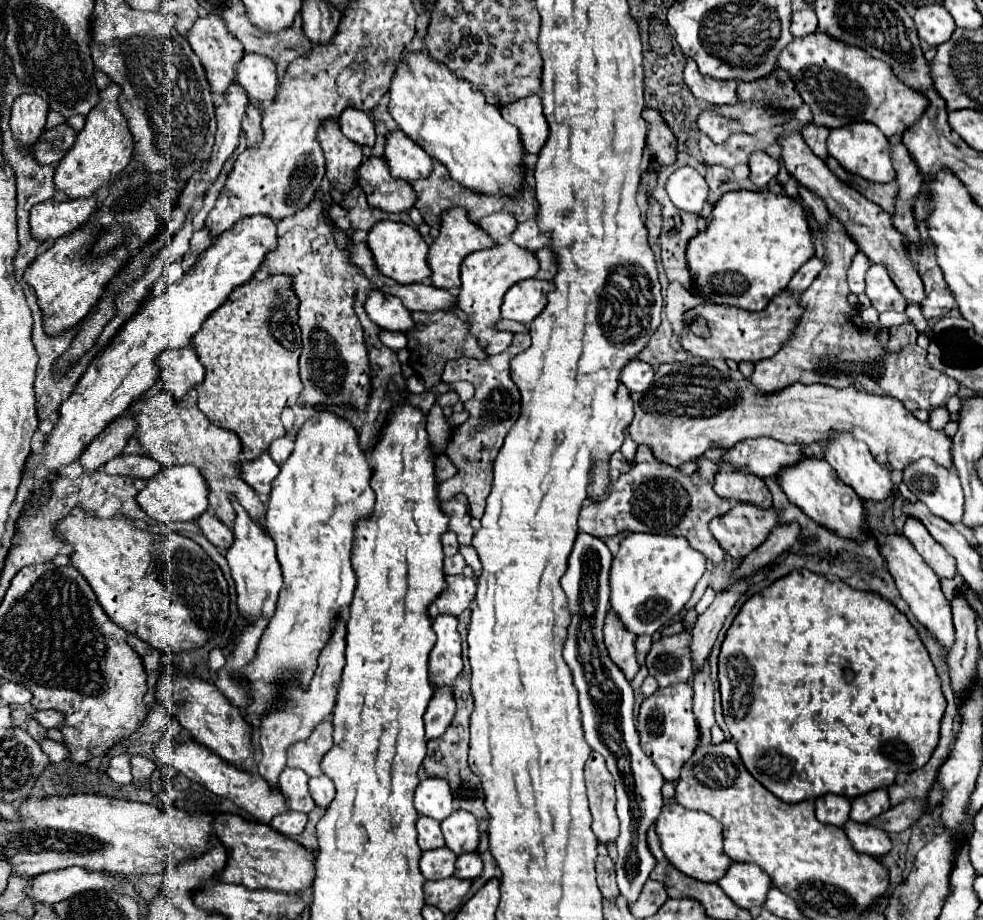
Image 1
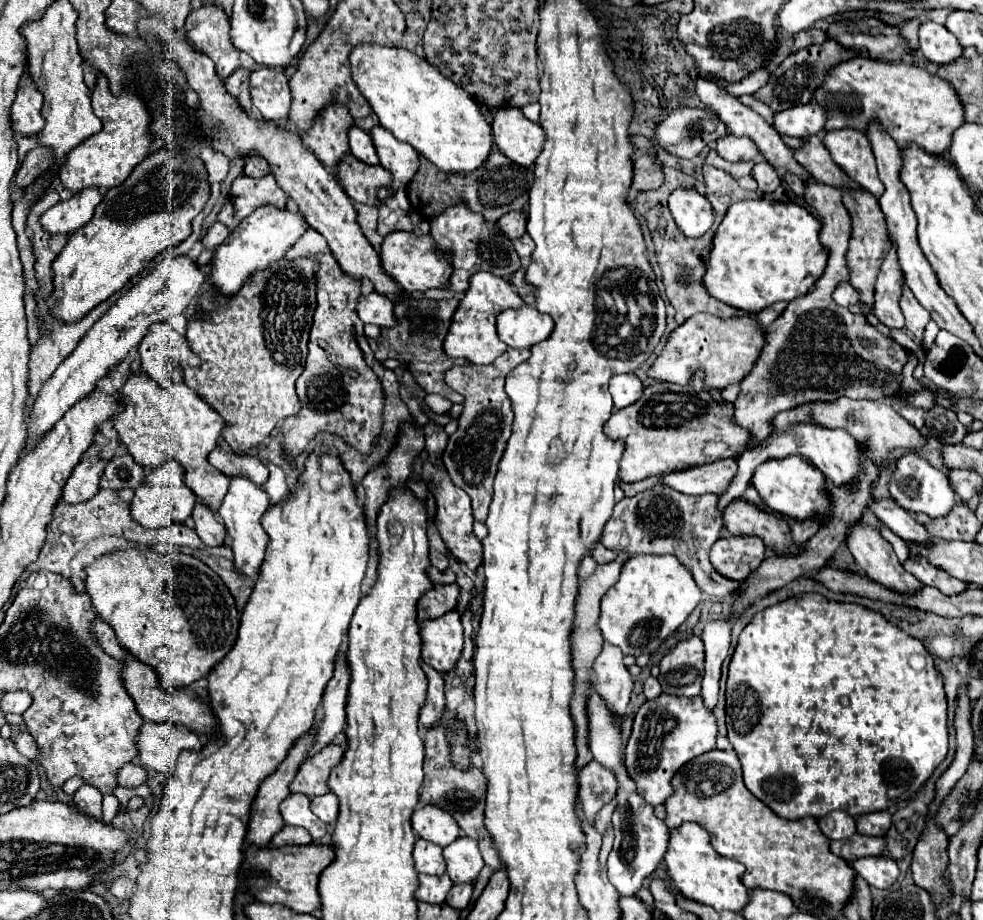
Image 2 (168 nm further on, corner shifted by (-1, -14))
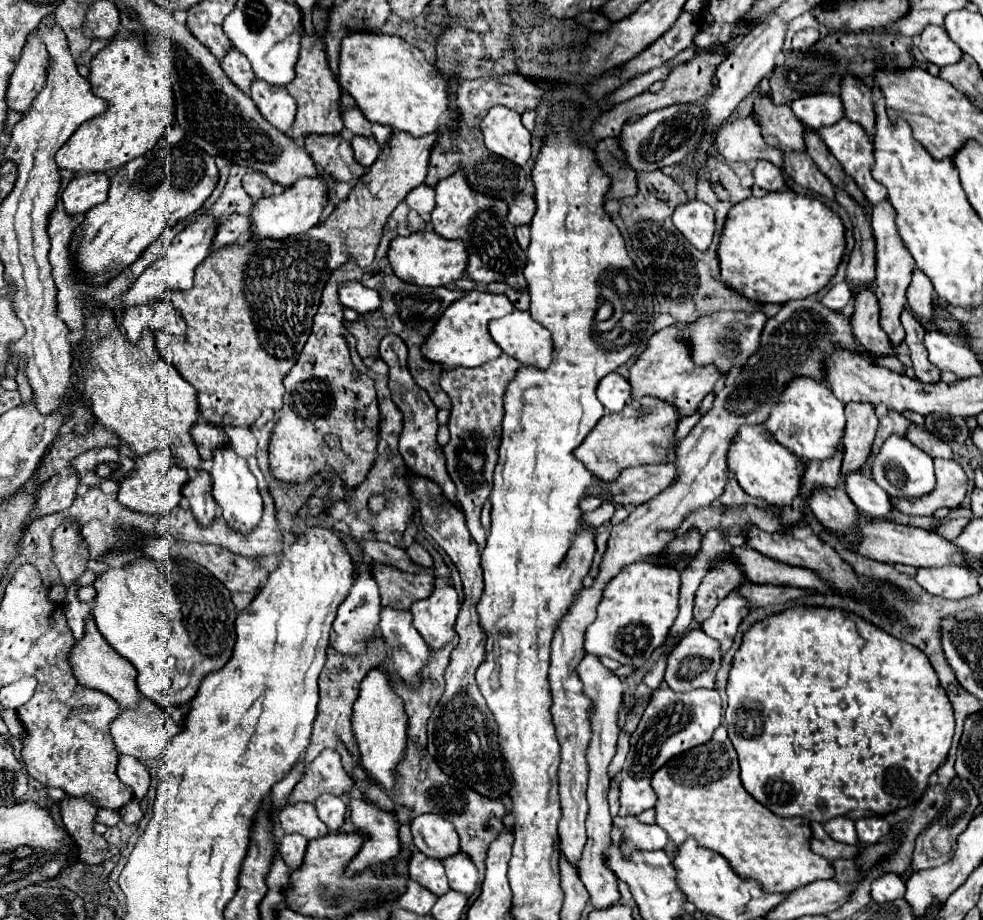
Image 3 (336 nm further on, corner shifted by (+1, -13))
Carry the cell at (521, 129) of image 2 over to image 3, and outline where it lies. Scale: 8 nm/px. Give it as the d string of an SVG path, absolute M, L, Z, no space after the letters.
M492 107L480 123L488 151L524 165L530 159L530 131L522 125L520 115L508 107Z

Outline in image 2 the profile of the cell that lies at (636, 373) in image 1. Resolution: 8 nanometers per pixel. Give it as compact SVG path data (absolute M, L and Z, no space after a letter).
M618 374L610 380L610 394L614 398L614 408L626 408L640 400L644 384L636 374Z

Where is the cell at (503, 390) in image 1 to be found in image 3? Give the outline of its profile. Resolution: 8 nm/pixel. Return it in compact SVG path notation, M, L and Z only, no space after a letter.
M500 355L492 363L476 369L452 369L442 373L440 385L452 401L450 409L450 443L442 449L448 463L448 473L458 487L456 499L466 515L466 525L474 541L486 545L486 529L480 523L480 511L492 491L492 475L498 463L498 447L502 439L502 417L504 417L504 393L508 383L516 377L520 363L516 359Z

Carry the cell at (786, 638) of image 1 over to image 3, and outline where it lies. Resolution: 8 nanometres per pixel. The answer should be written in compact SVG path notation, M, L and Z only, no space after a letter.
M792 607L782 613L770 615L768 619L752 625L742 639L740 649L734 655L730 679L728 679L728 709L726 709L726 729L728 737L734 743L740 761L740 779L744 789L756 797L772 813L784 817L804 817L806 821L826 823L834 817L848 817L852 821L870 817L870 815L888 815L898 809L904 809L924 795L930 775L944 763L952 735L954 735L954 713L946 697L946 691L940 687L938 675L932 669L928 657L914 645L900 641L880 627L854 617L842 609L826 607Z

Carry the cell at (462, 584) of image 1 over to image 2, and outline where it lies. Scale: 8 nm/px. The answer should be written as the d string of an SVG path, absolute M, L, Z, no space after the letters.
M436 584L434 590L426 592L422 600L418 602L418 622L436 620L444 616L446 612L456 610L460 598L460 586L458 584Z

